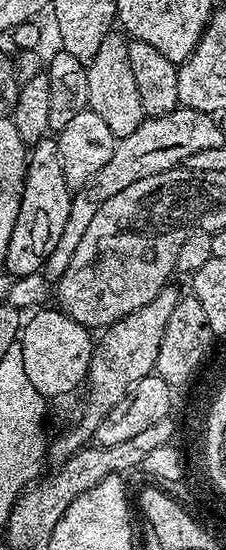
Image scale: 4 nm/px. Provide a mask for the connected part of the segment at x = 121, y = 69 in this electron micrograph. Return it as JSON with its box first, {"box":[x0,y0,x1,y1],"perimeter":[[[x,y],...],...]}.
{"box":[87,30,145,137],"perimeter":[[[113,30],[101,42],[93,62],[87,65],[89,74],[89,108],[101,114],[101,119],[115,137],[128,136],[141,126],[145,119],[141,106],[141,94],[137,94],[137,82],[133,79],[133,69],[129,67],[128,37],[122,31]]]}

